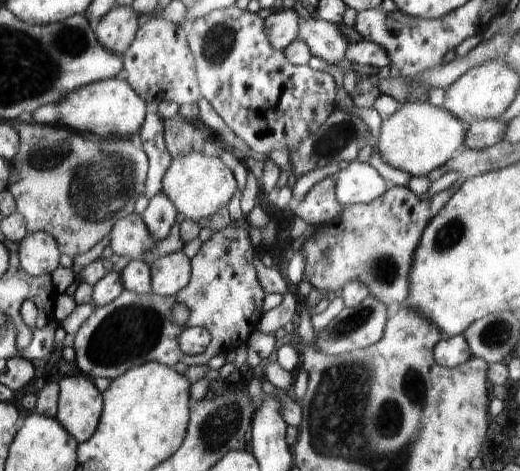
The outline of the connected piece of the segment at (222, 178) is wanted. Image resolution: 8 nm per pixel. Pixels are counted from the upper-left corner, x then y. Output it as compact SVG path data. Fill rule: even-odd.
M192 151L187 156L172 159L169 170L162 178L163 193L184 217L197 222L208 219L220 207L226 207L226 203L236 193L236 179L218 156L206 157Z

